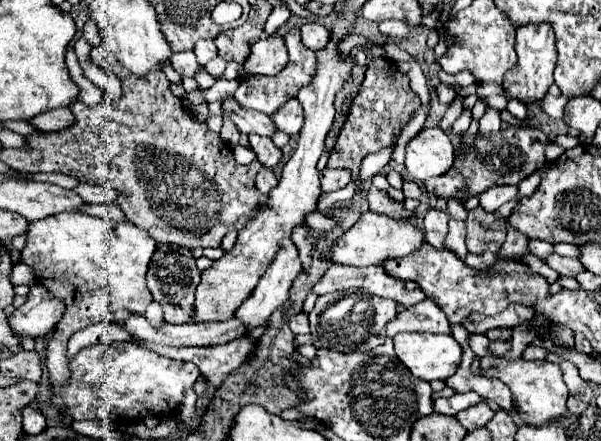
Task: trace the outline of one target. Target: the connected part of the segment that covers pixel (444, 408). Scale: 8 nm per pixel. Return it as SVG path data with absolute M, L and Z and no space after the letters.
M470 392L470 394L454 394L450 398L438 398L434 402L434 412L442 414L442 416L456 416L462 410L480 404L482 400L484 398L478 396L476 392Z

